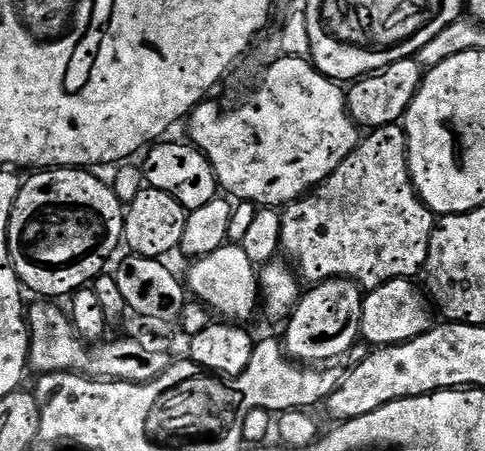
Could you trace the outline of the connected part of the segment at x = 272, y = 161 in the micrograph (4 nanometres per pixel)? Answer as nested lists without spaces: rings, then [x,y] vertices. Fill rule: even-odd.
[[[284,54],[278,57],[262,74],[249,100],[230,112],[221,112],[213,98],[206,98],[193,109],[187,125],[188,139],[211,162],[222,193],[237,202],[249,201],[256,206],[266,204],[269,208],[280,209],[301,196],[309,195],[328,176],[335,174],[335,170],[339,170],[339,162],[343,162],[343,158],[357,148],[363,136],[349,113],[346,89],[338,81],[328,80],[313,65],[312,59]]]

